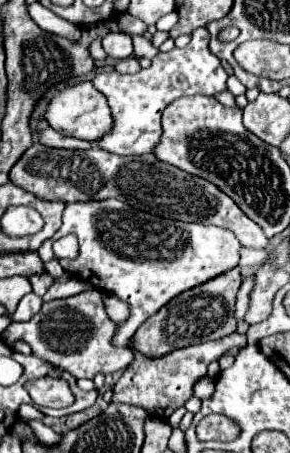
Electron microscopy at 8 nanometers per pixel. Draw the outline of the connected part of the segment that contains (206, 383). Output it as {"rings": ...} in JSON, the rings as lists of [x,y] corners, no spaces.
{"rings":[[[208,376],[202,378],[202,380],[198,380],[198,382],[194,384],[194,396],[198,396],[200,400],[210,398],[212,392],[214,392],[214,380],[208,378]]]}

